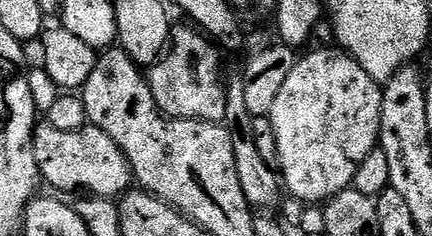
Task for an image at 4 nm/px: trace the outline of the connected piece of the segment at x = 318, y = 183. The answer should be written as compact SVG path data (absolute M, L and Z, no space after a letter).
M341 49L334 51L314 51L311 55L302 55L298 60L296 69L292 69L287 83L280 88L280 93L276 97L276 102L272 104L268 118L272 121L272 129L276 129L276 149L280 149L280 178L285 190L290 191L298 199L303 199L306 205L322 205L334 198L342 191L351 190L356 169L360 169L360 161L368 157L379 146L378 130L380 129L380 113L382 112L382 87L355 61L352 56L347 55Z

